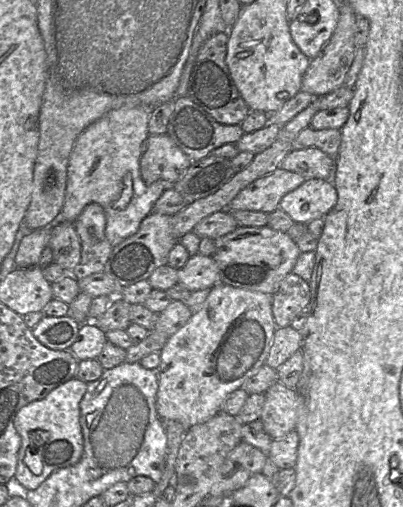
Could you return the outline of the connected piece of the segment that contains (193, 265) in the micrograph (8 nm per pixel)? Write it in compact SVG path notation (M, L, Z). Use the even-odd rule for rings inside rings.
M199 253L188 258L185 265L178 270L178 284L190 292L211 289L219 282L219 268L213 256Z

